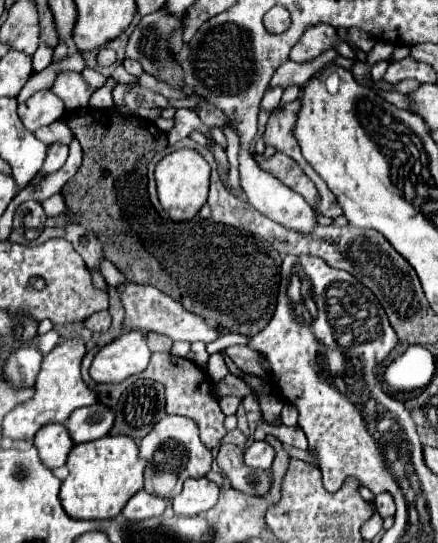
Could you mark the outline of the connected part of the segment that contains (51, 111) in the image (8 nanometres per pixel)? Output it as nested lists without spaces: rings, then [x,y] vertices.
[[[49,89],[37,91],[33,97],[29,97],[25,103],[19,105],[19,117],[31,133],[51,125],[61,115],[63,115],[63,101]]]

